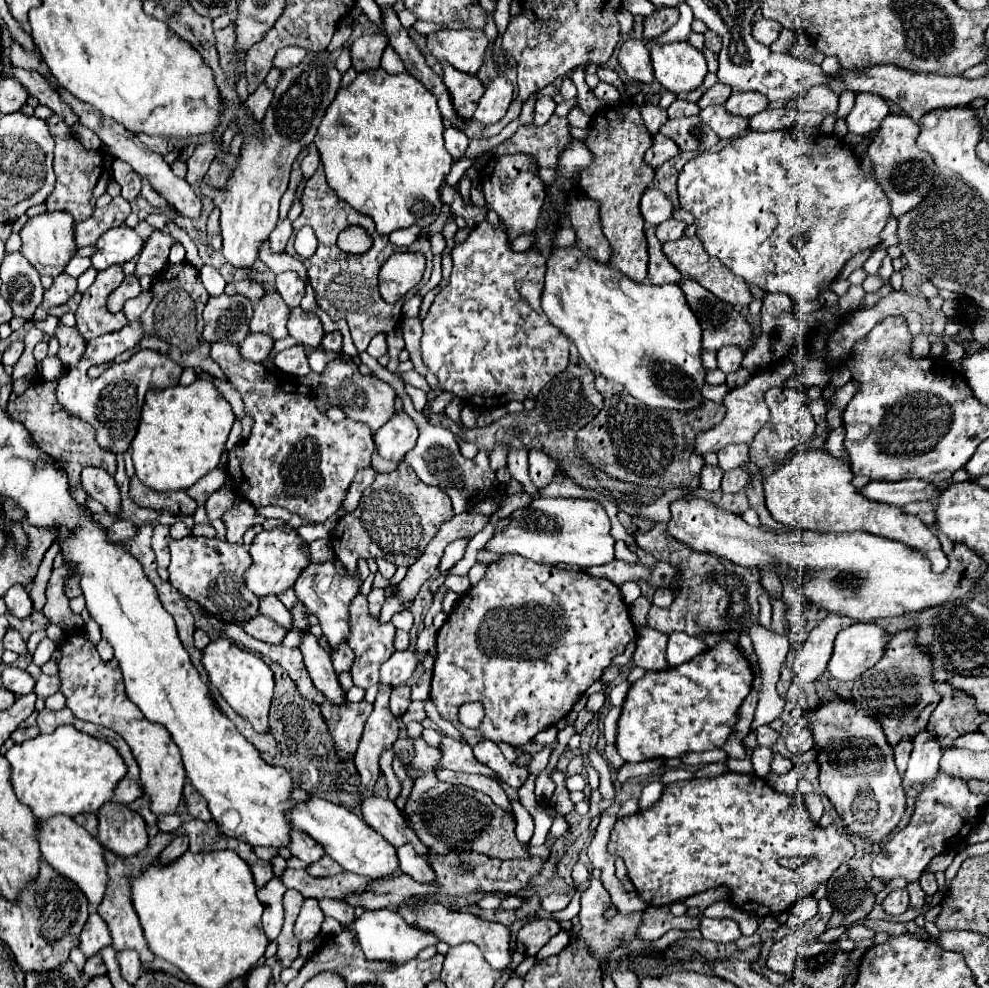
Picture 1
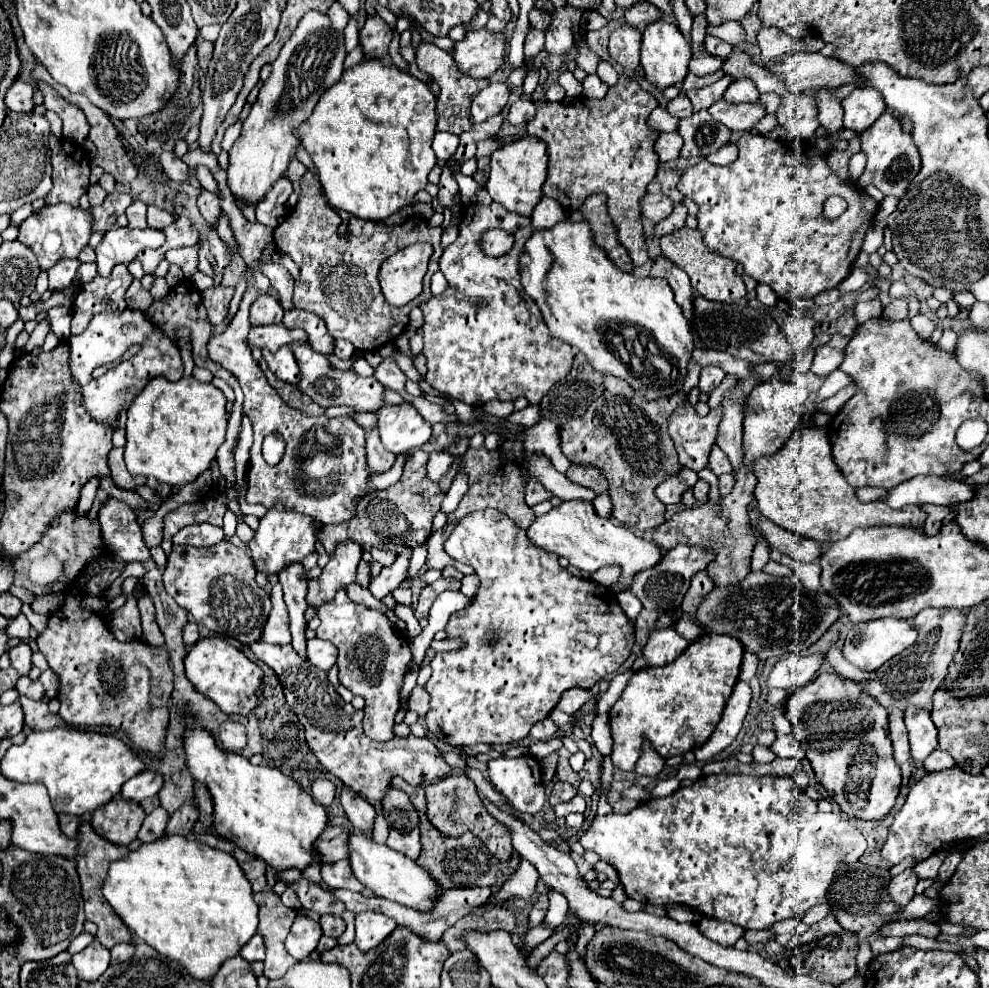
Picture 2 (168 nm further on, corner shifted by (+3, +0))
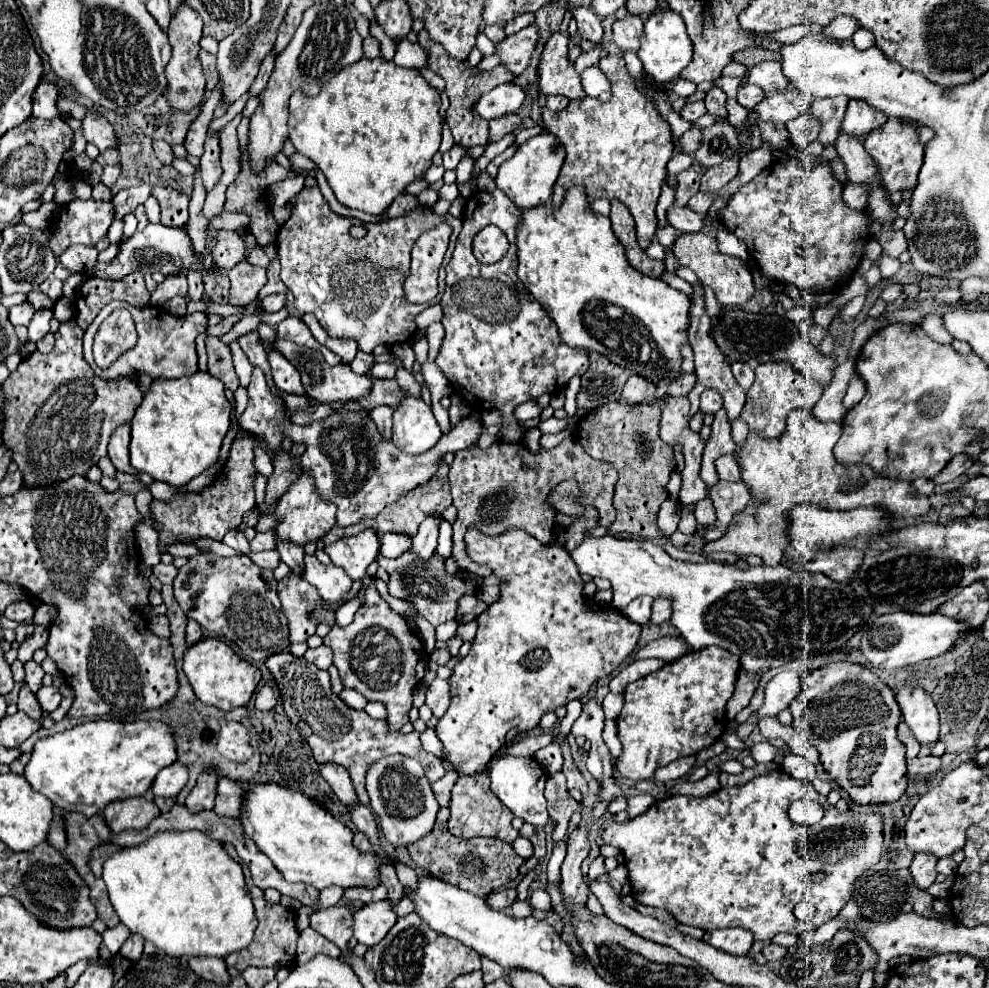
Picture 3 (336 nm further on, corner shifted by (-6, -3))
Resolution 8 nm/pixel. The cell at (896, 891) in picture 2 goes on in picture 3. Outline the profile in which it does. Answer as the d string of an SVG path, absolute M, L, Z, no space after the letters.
M916 854L910 864L910 874L914 878L914 884L920 890L926 890L936 880L936 856L932 854Z

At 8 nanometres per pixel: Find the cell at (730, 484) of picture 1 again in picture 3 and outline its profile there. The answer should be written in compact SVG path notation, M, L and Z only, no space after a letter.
M718 482L716 486L712 486L708 490L708 496L712 498L714 502L714 508L716 508L716 516L718 516L718 528L708 532L706 540L716 540L722 536L724 528L730 524L732 516L738 512L738 510L744 510L746 504L748 504L748 488L744 482Z

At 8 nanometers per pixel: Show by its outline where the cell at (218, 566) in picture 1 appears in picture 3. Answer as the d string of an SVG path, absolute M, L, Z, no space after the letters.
M206 552L188 558L188 562L182 568L178 568L178 576L174 578L174 596L188 618L196 620L204 630L214 632L216 636L236 644L246 660L264 662L268 656L284 652L288 648L288 624L280 610L280 598L276 594L274 574L272 570L262 570L260 566L256 566L248 554L218 558Z

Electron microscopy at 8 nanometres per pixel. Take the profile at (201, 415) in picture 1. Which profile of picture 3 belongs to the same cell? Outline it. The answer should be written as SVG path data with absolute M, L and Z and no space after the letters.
M196 372L186 378L158 378L152 382L144 394L136 414L132 418L132 442L130 442L130 462L138 472L150 474L154 480L166 482L170 486L184 486L192 478L206 472L220 458L222 440L230 428L230 402L226 398L224 384L210 376L208 372Z

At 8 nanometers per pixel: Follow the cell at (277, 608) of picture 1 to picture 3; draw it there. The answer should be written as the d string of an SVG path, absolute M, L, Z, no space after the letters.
M276 548L266 552L252 552L252 558L260 568L268 568L268 570L276 570L280 564L280 554Z

